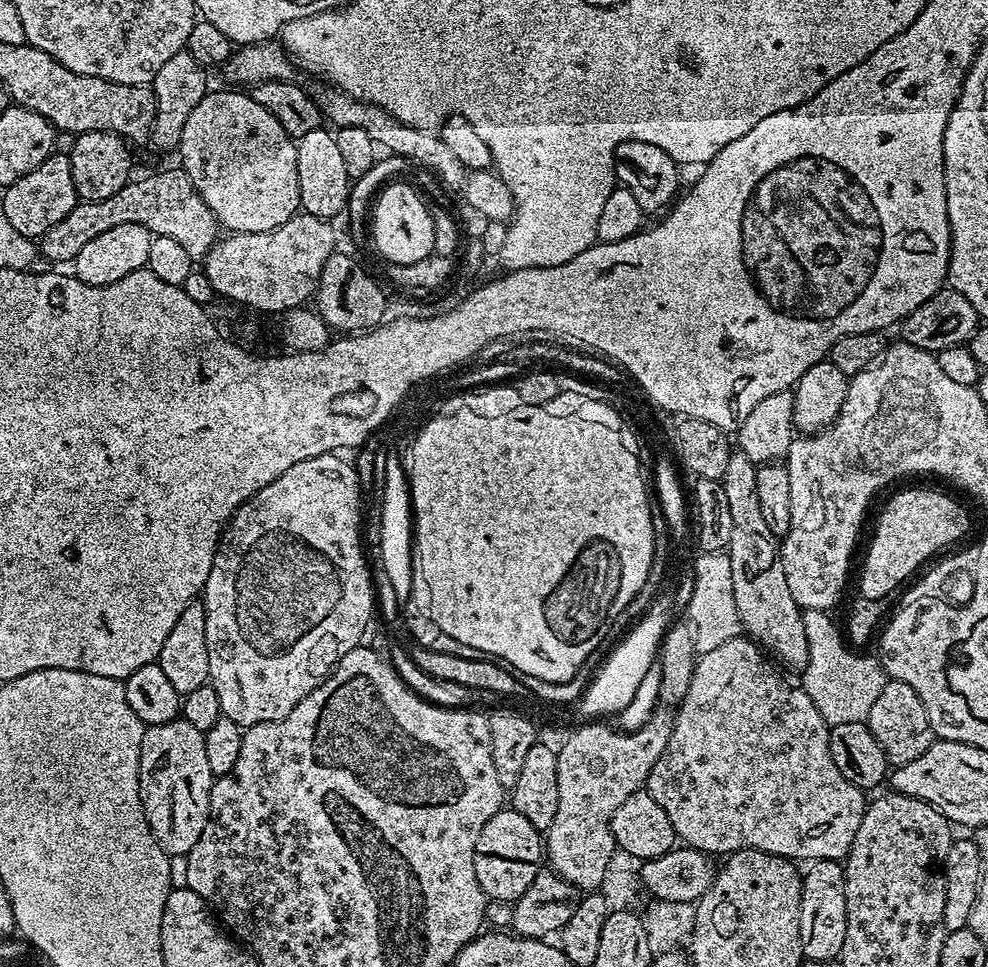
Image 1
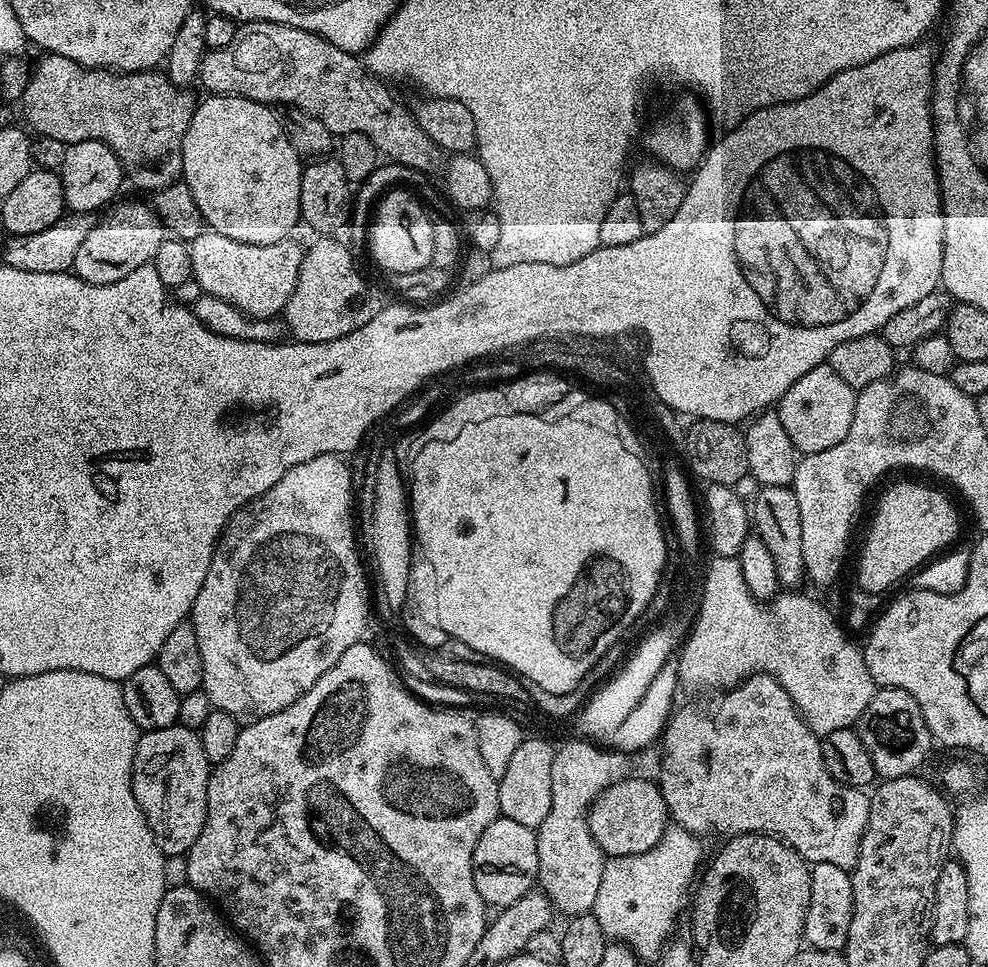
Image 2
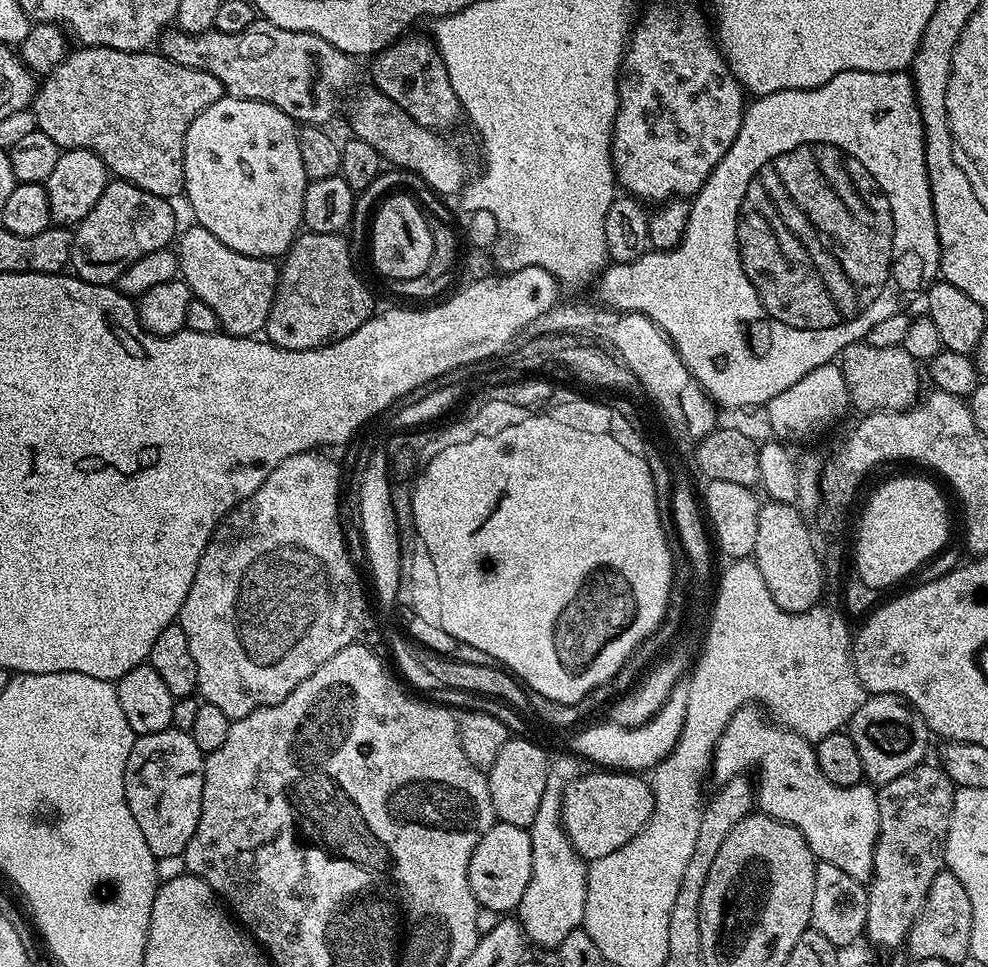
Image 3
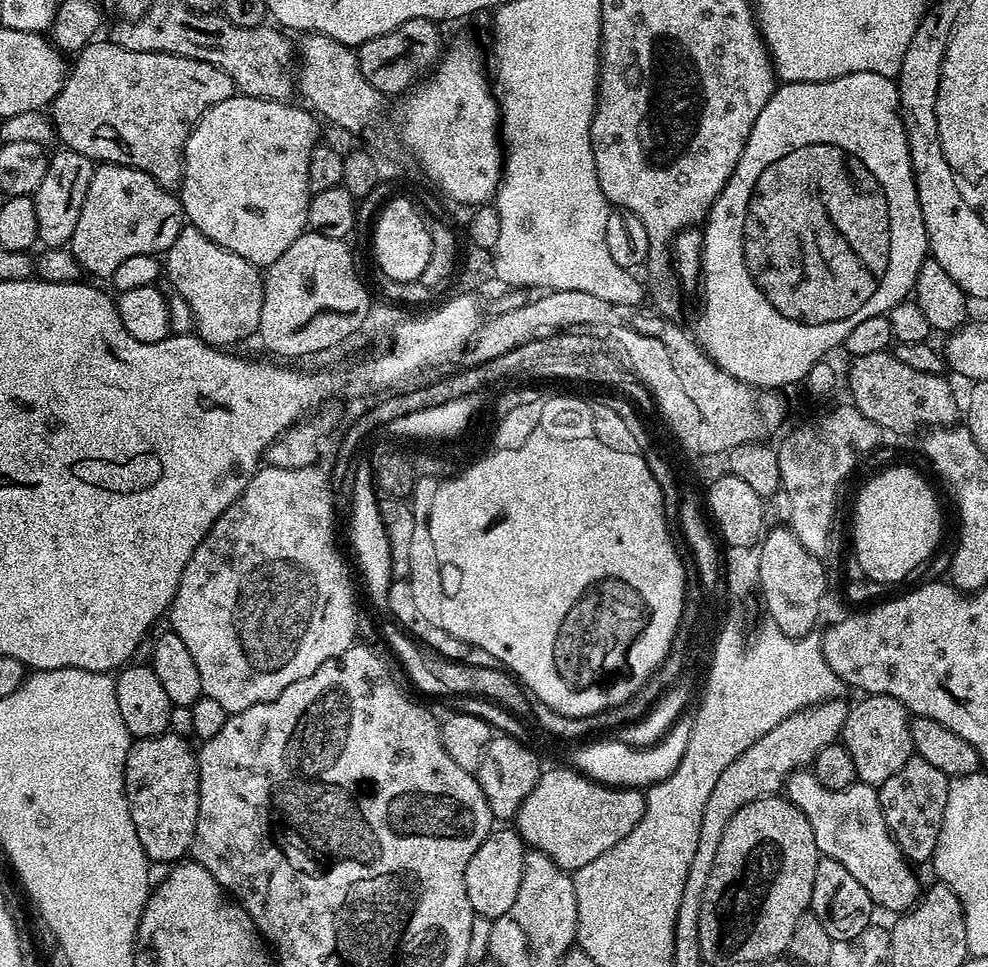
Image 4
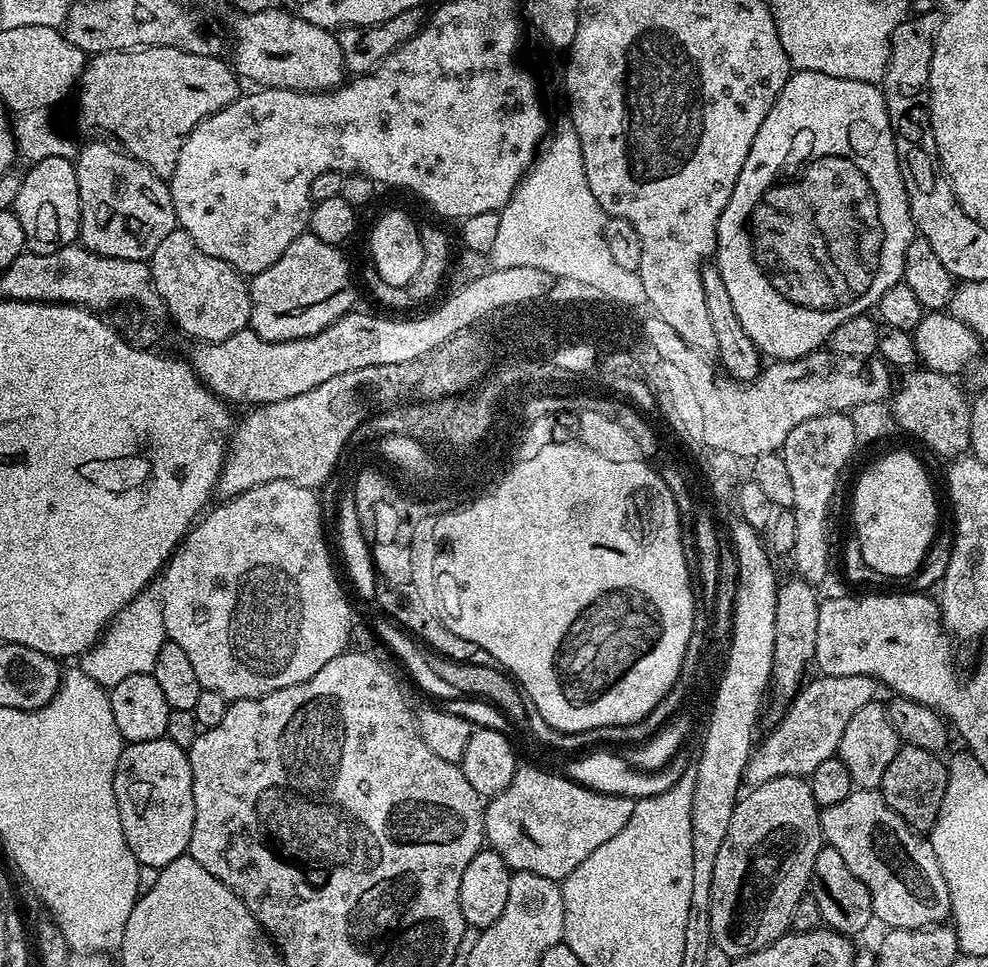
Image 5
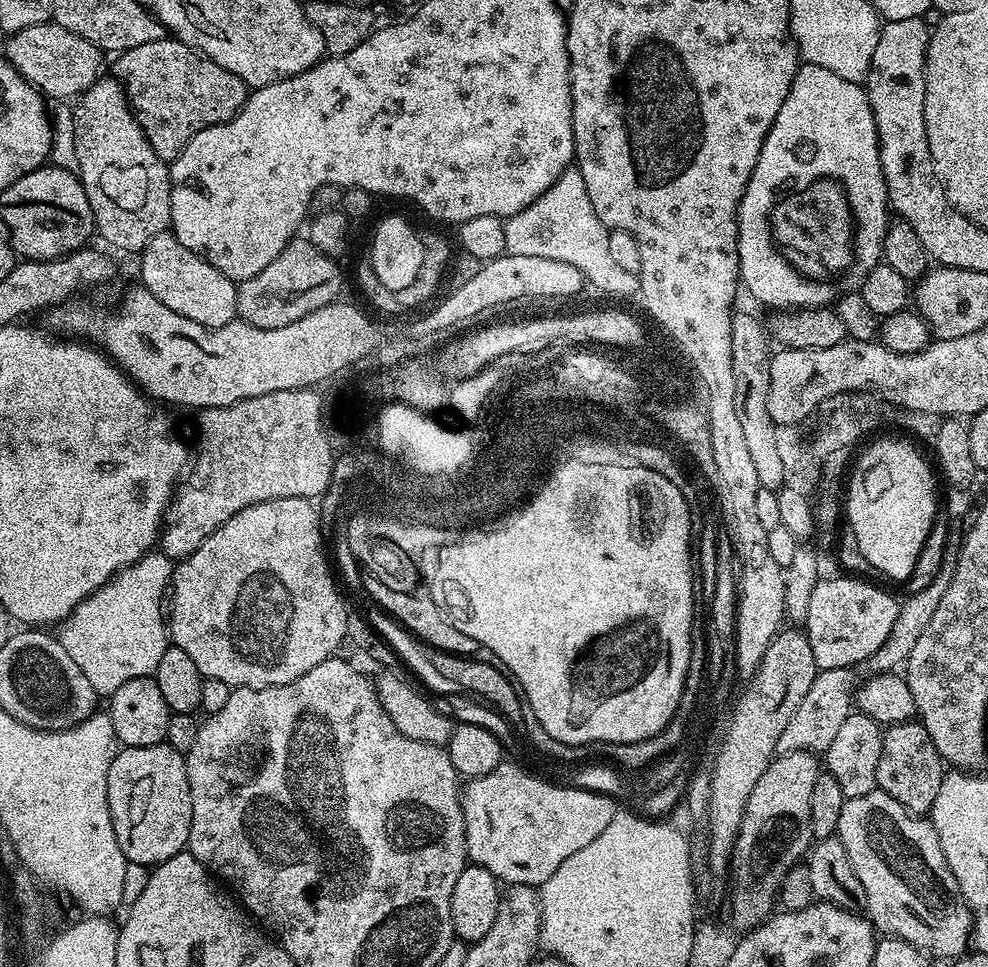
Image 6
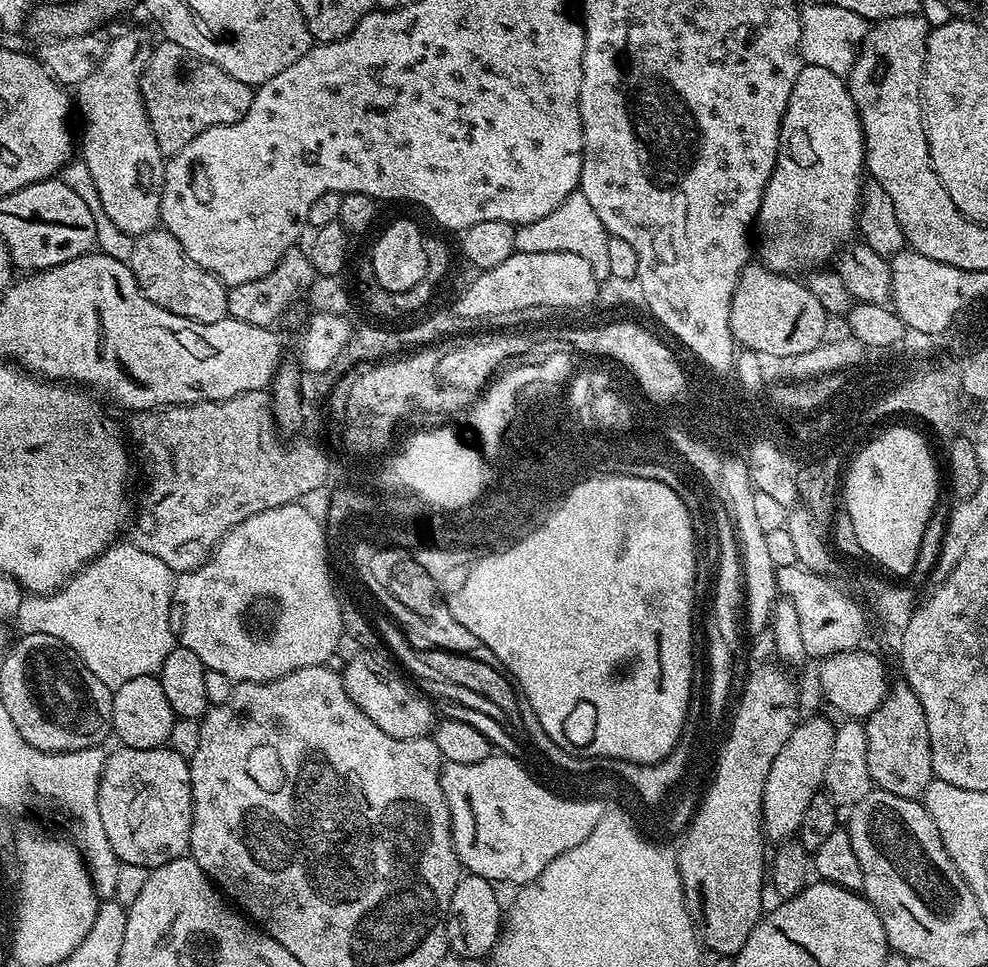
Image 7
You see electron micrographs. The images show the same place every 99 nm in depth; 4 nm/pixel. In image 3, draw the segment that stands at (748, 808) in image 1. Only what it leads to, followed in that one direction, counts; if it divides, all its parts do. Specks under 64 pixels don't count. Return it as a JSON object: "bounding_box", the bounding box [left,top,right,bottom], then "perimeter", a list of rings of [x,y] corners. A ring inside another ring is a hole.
{"bounding_box":[710,704,878,881],"perimeter":[[[745,704],[732,715],[726,730],[718,738],[716,749],[712,751],[710,776],[716,782],[723,782],[751,773],[751,768],[756,768],[754,800],[763,815],[793,824],[802,834],[802,838],[806,838],[817,861],[830,862],[838,866],[838,870],[846,870],[846,874],[850,874],[850,878],[855,880],[871,881],[878,838],[878,798],[877,789],[873,785],[861,782],[854,786],[834,786],[834,782],[830,782],[818,766],[813,741],[791,732],[788,728],[781,728],[779,723],[769,719],[757,705]]]}

